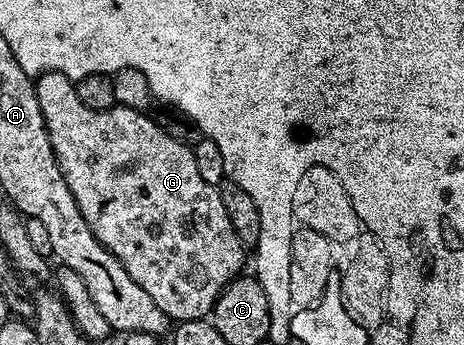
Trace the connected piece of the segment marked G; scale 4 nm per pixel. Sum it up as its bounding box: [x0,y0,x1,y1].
[36,71,246,321]

